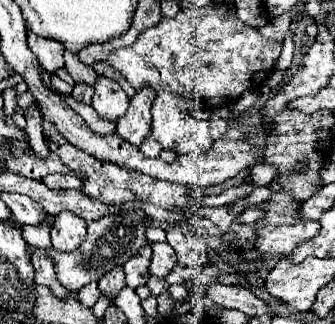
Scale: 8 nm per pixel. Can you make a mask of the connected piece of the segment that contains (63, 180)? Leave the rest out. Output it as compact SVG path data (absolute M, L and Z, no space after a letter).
M54 173L54 175L48 175L42 179L44 185L56 185L56 189L82 189L82 181L74 175L60 175L60 173Z

